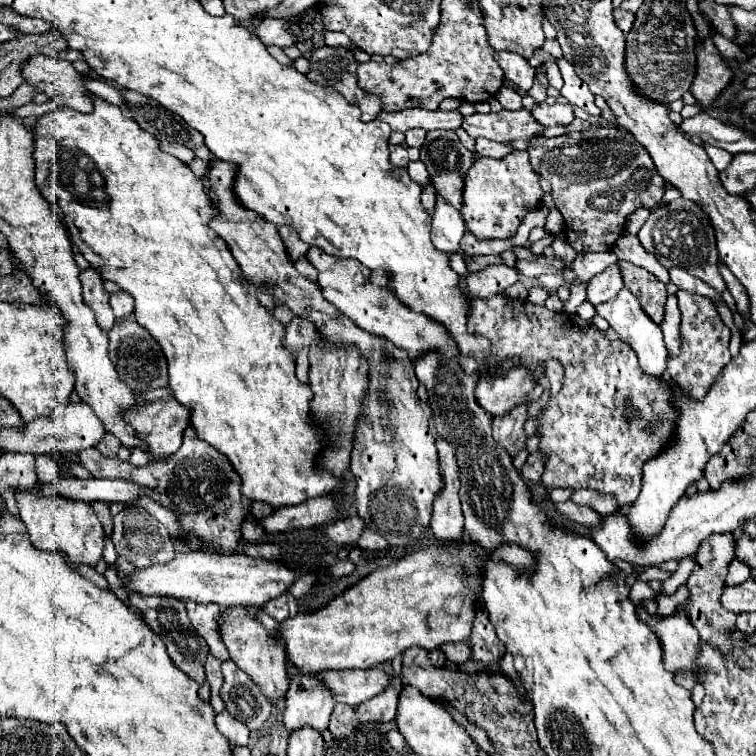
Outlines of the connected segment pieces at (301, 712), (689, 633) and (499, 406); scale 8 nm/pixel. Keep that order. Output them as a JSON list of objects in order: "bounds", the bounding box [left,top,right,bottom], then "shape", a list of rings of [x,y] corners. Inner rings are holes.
[{"bounds":[284,670,336,732],"shape":[[[296,670],[286,692],[284,726],[288,732],[296,732],[304,726],[322,732],[328,728],[334,706],[336,702],[328,688],[318,682],[314,674],[302,674]]]},{"bounds":[656,616,698,672],"shape":[[[668,616],[664,620],[656,618],[656,634],[664,646],[664,664],[670,672],[678,670],[692,670],[694,656],[698,654],[698,630],[690,624],[686,616]]]},{"bounds":[474,368,532,416],"shape":[[[510,368],[506,376],[480,378],[474,398],[490,416],[502,416],[506,410],[512,410],[518,402],[526,400],[532,390],[532,374],[526,368]]]}]

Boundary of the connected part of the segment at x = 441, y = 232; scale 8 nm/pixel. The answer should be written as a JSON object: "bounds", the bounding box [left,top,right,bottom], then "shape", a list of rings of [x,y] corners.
{"bounds":[432,198,466,252],"shape":[[[438,198],[432,218],[432,244],[442,252],[458,252],[464,232],[466,224],[460,212],[446,204],[442,198]]]}

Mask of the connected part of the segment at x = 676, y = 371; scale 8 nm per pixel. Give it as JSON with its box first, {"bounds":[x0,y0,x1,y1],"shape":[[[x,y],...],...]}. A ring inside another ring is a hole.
{"bounds":[666,290,730,400],"shape":[[[686,290],[676,292],[678,306],[680,306],[680,332],[682,332],[682,352],[678,356],[668,354],[666,372],[670,372],[670,378],[690,396],[692,400],[702,400],[710,386],[714,384],[720,370],[730,362],[728,342],[730,342],[730,328],[720,320],[714,304],[706,296],[690,294]]]}

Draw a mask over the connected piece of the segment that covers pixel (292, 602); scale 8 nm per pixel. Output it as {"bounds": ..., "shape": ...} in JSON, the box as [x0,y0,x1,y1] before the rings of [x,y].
{"bounds":[270,594,298,622],"shape":[[[282,594],[270,602],[270,616],[276,620],[276,622],[284,622],[288,620],[290,616],[296,616],[298,614],[298,600],[292,596],[292,594]]]}

